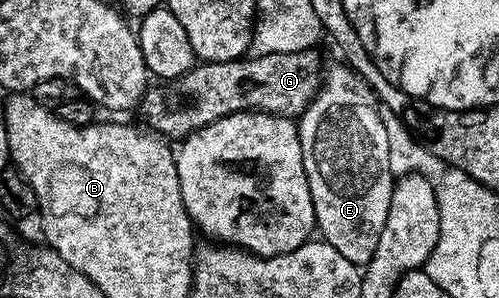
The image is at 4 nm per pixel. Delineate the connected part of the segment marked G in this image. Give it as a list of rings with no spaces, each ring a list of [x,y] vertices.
[[[313,49],[298,53],[250,56],[239,61],[206,61],[195,64],[189,73],[175,81],[177,93],[168,93],[156,87],[146,89],[139,109],[145,112],[150,130],[165,139],[184,139],[232,113],[256,111],[276,117],[300,118],[314,97],[321,92],[322,80],[321,57]]]

